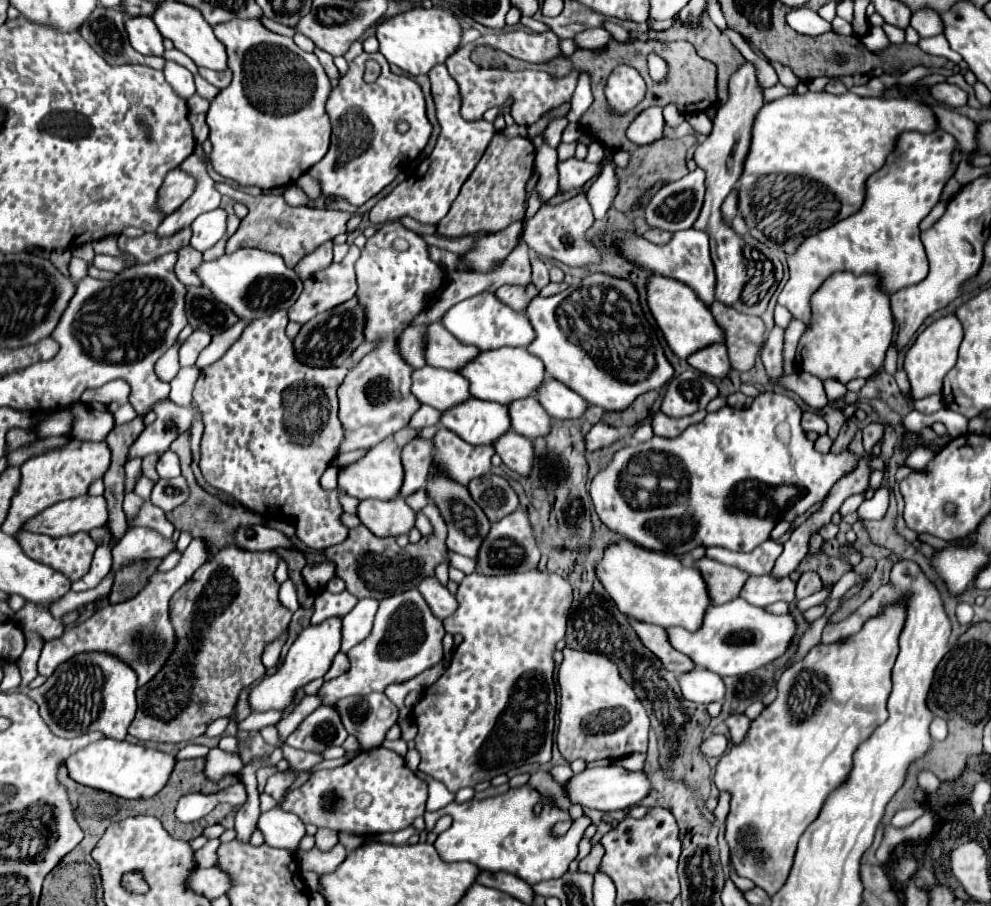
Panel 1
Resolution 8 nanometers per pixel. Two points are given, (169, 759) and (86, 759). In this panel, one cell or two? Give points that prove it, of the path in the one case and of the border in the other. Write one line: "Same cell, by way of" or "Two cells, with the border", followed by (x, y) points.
Same cell, by way of (114, 771)

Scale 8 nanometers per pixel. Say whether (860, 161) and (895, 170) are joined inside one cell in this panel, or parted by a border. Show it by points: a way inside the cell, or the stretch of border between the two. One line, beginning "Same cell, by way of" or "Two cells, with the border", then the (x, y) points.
Two cells, with the border (864, 203), (866, 202), (867, 180), (875, 172), (882, 170), (883, 166), (886, 166), (890, 155), (896, 150), (901, 134), (906, 132)

